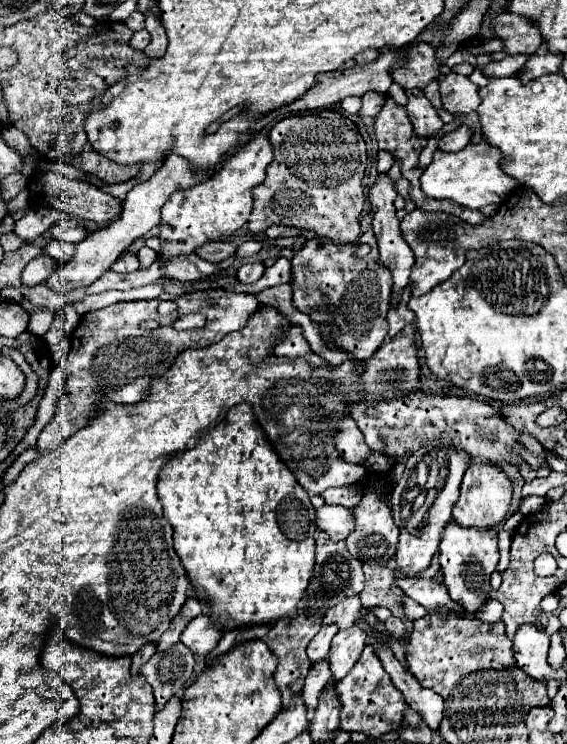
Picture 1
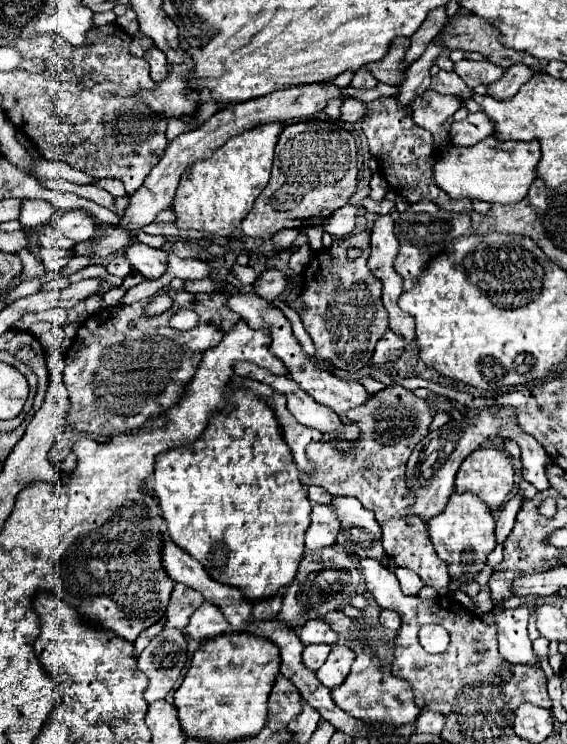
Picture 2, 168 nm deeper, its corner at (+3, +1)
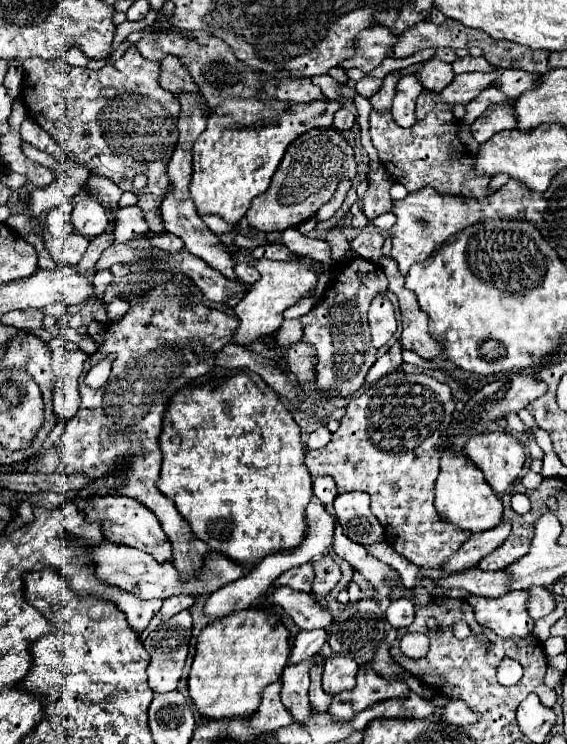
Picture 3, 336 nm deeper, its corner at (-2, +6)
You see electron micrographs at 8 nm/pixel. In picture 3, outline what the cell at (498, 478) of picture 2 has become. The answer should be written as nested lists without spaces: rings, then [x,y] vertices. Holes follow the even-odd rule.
[[[507,431],[479,433],[471,437],[463,453],[481,469],[485,481],[497,495],[503,495],[519,477],[527,459],[525,447]]]

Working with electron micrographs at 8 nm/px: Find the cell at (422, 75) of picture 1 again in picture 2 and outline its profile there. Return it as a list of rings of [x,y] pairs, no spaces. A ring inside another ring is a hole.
[[[394,38],[394,44],[390,46],[390,52],[386,52],[386,58],[382,62],[370,62],[366,64],[366,70],[384,84],[400,86],[404,82],[404,70],[402,66],[402,54],[406,52],[406,46],[410,44],[408,38]]]

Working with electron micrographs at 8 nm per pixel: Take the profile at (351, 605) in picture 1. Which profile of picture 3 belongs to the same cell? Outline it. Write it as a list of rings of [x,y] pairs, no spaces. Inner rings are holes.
[[[325,629],[301,631],[293,641],[293,651],[291,651],[289,663],[299,663],[299,661],[319,653],[325,641],[327,641],[327,631]]]

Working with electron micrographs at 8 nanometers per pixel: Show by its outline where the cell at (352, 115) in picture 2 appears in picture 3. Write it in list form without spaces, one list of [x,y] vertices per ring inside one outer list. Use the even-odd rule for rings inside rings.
[[[341,107],[341,109],[335,113],[333,129],[339,129],[339,131],[343,131],[343,129],[351,129],[353,123],[355,123],[355,113],[353,113],[351,109]]]

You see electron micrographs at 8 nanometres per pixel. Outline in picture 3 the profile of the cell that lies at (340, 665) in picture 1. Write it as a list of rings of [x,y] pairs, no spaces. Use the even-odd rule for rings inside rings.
[[[339,653],[333,657],[327,657],[323,665],[323,689],[333,695],[345,689],[353,689],[357,669],[359,665],[351,657],[343,657]]]

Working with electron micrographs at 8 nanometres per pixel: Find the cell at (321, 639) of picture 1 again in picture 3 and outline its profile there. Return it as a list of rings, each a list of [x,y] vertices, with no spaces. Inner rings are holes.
[[[317,655],[307,657],[307,661],[301,661],[299,665],[287,665],[281,675],[281,681],[283,681],[281,701],[283,705],[287,705],[293,719],[299,723],[311,717],[307,689],[309,689],[309,671],[311,671],[311,665],[315,665],[315,661],[317,661]]]

